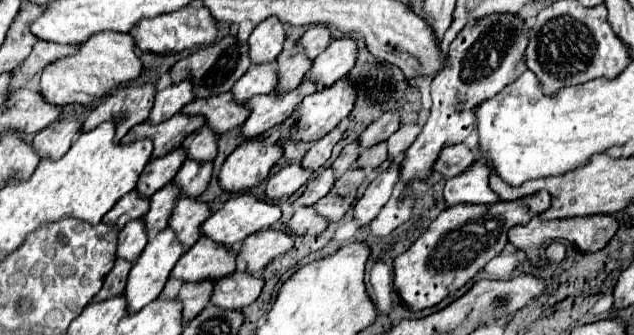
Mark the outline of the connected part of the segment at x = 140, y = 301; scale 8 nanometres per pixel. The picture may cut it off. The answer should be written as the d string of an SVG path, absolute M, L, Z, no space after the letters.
M166 229L164 233L158 233L156 239L148 241L146 249L134 261L134 265L130 269L130 275L128 275L128 283L126 283L126 291L124 291L124 297L126 297L126 303L128 303L126 305L128 313L140 311L142 307L152 303L160 295L172 267L182 257L182 253L184 253L184 249L180 247L180 243L176 243L176 235L172 235L172 229Z

